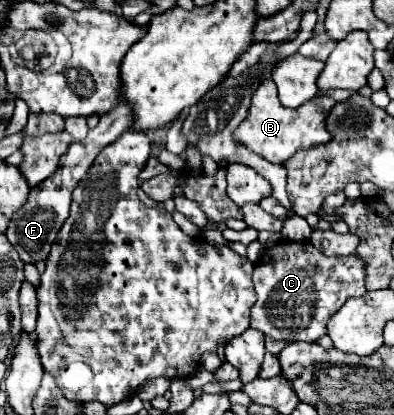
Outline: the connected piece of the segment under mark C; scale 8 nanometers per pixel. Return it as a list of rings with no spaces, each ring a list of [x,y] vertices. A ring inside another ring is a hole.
[[[306,241],[306,249],[302,243],[274,243],[264,249],[262,259],[254,265],[254,291],[256,303],[252,307],[252,321],[250,327],[262,331],[270,339],[282,341],[316,341],[326,335],[326,321],[334,315],[348,297],[366,295],[366,271],[362,259],[358,255],[350,257],[326,257],[318,251],[310,241]]]

